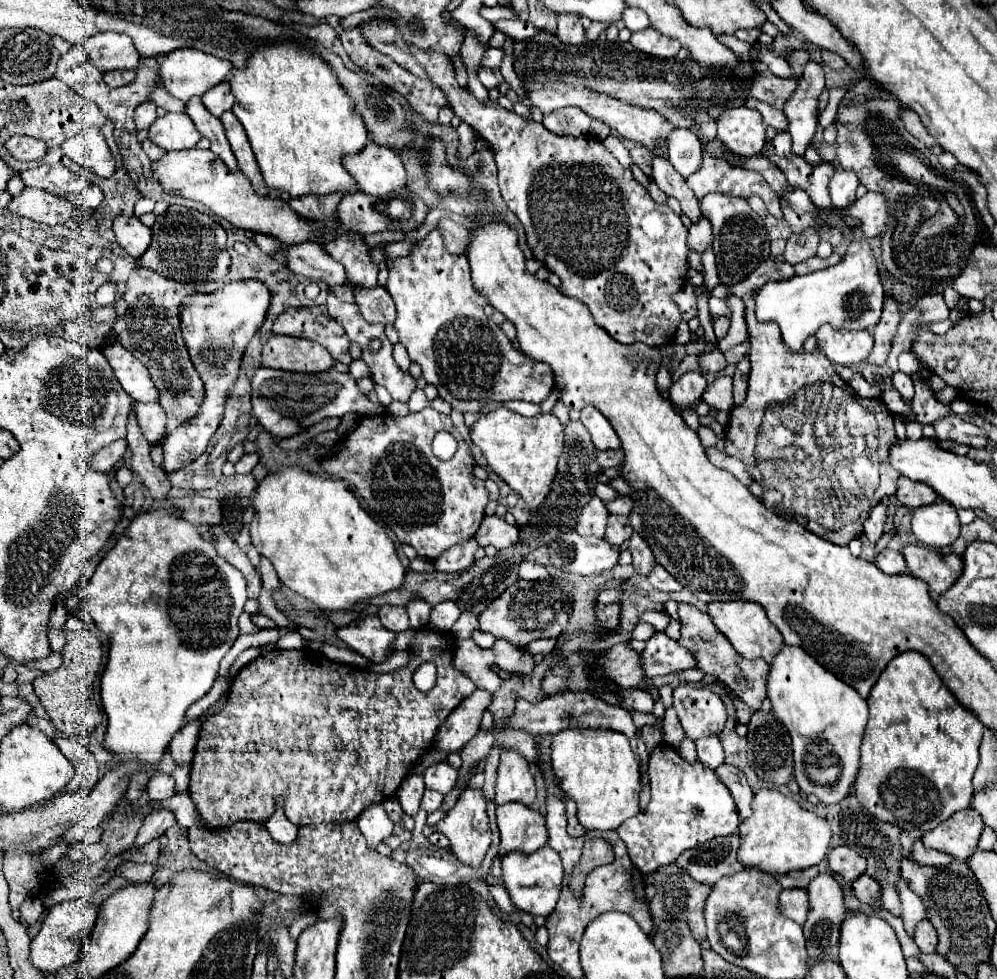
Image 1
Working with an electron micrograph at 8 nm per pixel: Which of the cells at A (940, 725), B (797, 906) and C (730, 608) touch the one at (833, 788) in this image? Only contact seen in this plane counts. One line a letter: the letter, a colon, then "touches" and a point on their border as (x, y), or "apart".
A: touches (861, 744)
B: apart
C: touches (777, 653)

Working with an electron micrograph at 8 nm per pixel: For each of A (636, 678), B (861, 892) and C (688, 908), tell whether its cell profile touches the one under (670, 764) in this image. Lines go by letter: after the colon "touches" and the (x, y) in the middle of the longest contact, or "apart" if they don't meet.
A: apart
B: apart
C: touches (659, 867)

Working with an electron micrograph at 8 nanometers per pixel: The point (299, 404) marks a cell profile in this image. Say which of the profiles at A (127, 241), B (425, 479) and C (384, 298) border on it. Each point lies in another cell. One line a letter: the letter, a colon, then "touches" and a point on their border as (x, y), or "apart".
A: apart
B: touches (372, 415)
C: apart

